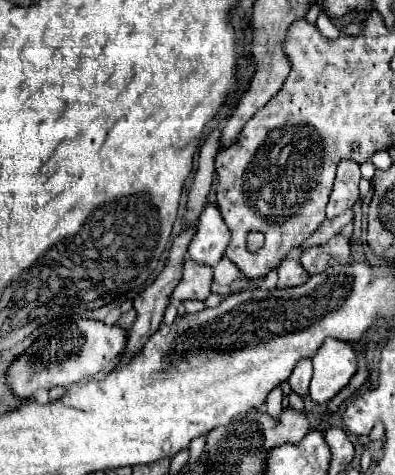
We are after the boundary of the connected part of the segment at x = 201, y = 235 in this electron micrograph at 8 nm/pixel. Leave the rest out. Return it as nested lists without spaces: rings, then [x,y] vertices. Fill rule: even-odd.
[[[208,202],[198,218],[196,234],[188,246],[188,254],[192,260],[200,264],[216,266],[218,260],[224,256],[228,238],[230,238],[230,232],[218,212],[218,206]]]

